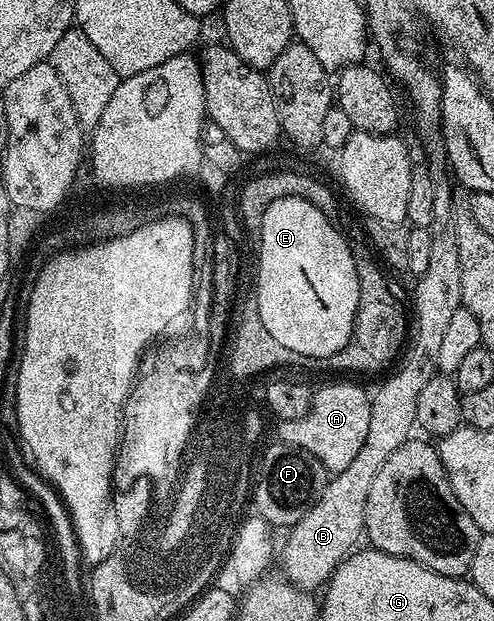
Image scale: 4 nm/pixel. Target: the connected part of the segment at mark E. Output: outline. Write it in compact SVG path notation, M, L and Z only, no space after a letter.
M282 197L278 201L274 201L266 209L266 213L262 217L262 225L258 232L258 262L256 267L256 315L259 326L266 329L266 333L271 333L281 345L286 345L286 349L294 349L294 353L298 353L302 357L306 357L310 361L327 361L331 355L341 351L350 341L352 330L354 329L354 321L358 313L358 273L356 272L357 256L352 255L352 251L348 248L346 240L340 236L340 231L336 228L337 224L329 219L323 206L315 207L310 205L310 201L302 201L302 197Z

